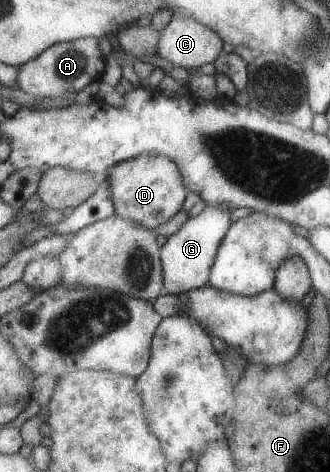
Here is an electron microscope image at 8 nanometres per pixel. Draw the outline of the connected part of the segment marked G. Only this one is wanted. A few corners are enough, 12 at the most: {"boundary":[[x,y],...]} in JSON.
{"boundary":[[206,205],[161,246],[164,290],[208,284],[232,209]]}

